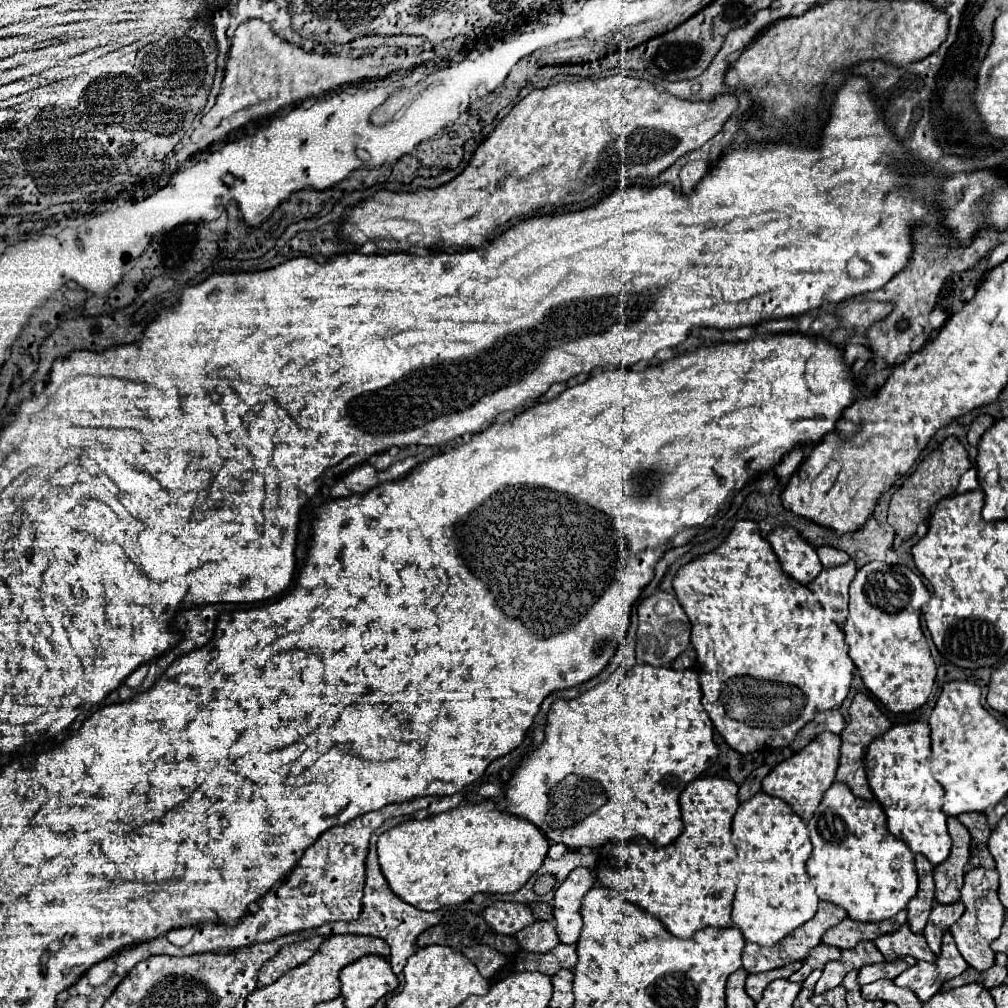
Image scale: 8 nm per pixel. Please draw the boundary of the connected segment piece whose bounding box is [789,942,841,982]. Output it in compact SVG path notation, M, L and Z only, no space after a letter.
M821 942L819 946L815 946L815 948L809 952L809 956L803 960L803 966L801 966L795 974L791 974L789 980L791 980L791 982L803 982L813 970L823 968L827 962L839 960L839 958L841 958L841 950L839 950L839 948L833 948L833 946L827 946L827 944Z

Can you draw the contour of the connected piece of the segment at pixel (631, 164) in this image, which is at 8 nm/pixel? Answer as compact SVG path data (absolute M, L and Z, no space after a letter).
M623 74L611 76L611 78L601 78L601 80L579 80L579 82L559 82L553 86L547 86L543 90L531 90L521 102L517 102L511 112L495 126L495 130L481 142L481 146L475 150L469 166L457 176L453 178L449 184L439 186L435 190L419 190L419 192L389 192L389 190L381 190L375 194L375 198L369 198L361 204L357 204L355 208L351 208L347 212L347 220L341 228L341 236L357 242L357 244L365 244L365 242L373 242L379 250L383 252L407 252L413 246L425 246L431 248L437 242L443 240L443 250L451 250L453 246L461 248L461 250L469 250L469 248L481 248L483 244L487 244L487 236L497 228L503 226L507 222L511 222L513 218L523 218L523 216L531 216L537 214L541 210L541 214L547 212L559 212L565 208L571 208L575 204L587 204L589 200L597 200L605 194L611 194L615 188L621 186L631 186L631 184L639 184L639 182L647 182L647 180L655 180L663 170L667 170L677 158L701 148L707 140L711 140L721 128L723 124L729 120L729 116L735 112L737 108L737 94L719 94L715 100L707 100L707 102L691 102L691 100L681 100L675 98L673 94L657 88L655 84L651 84L649 80L641 80L641 78L629 78Z

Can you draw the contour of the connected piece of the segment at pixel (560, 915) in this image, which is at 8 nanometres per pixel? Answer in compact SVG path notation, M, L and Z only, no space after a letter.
M589 868L573 870L553 898L555 930L563 944L575 944L581 934L581 900L593 888L595 874Z

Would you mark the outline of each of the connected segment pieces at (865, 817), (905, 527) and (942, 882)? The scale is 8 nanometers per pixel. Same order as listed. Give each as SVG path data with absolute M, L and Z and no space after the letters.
M835 782L823 796L813 818L807 822L813 842L813 854L807 862L807 872L811 884L817 890L821 900L833 902L847 910L847 916L859 922L879 922L895 916L907 908L907 902L917 894L917 872L915 872L915 854L901 840L889 834L887 816L877 802L867 802L851 794L851 790Z
M947 438L941 448L931 452L919 468L905 480L905 484L899 488L899 492L893 494L891 504L889 504L889 524L893 526L895 534L901 536L903 540L909 540L915 536L915 530L919 524L929 522L931 510L937 506L939 500L949 498L957 492L959 478L971 468L967 450L957 438Z
M947 820L949 834L953 838L953 848L949 858L935 866L935 900L939 904L955 904L961 898L961 886L963 886L963 866L969 860L969 846L971 836L967 834L967 828L957 820Z

